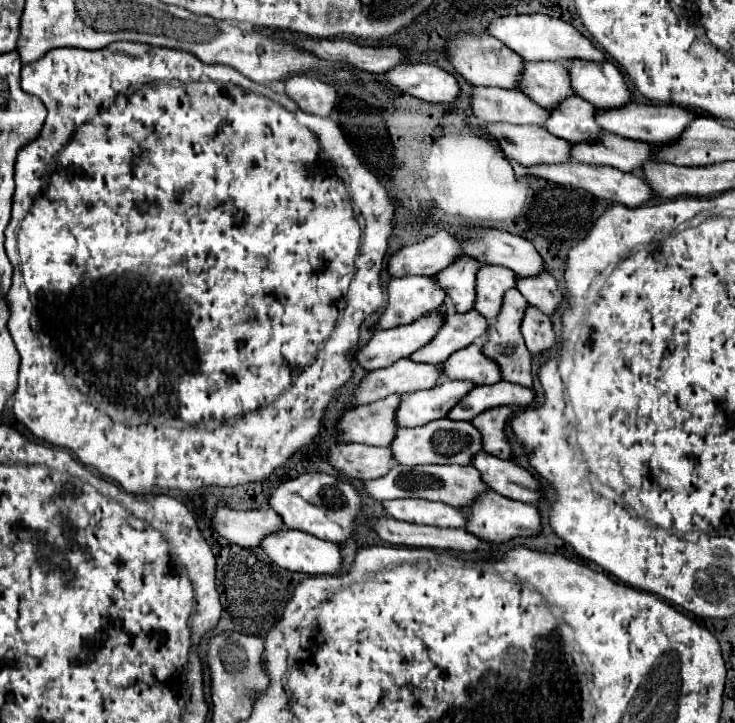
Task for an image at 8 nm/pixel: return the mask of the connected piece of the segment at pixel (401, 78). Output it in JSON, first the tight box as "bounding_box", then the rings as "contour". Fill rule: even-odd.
{"bounding_box":[382,62,458,102],"contour":[[[400,62],[382,76],[390,86],[426,102],[454,102],[458,96],[456,78],[434,64]]]}

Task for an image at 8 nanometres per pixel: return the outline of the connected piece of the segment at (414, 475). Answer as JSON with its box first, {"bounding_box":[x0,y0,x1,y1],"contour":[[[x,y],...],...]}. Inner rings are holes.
{"bounding_box":[364,466,488,508],"contour":[[[392,466],[392,470],[386,476],[374,478],[374,480],[364,480],[364,490],[366,494],[376,500],[376,502],[386,502],[386,500],[396,500],[396,498],[424,498],[432,502],[444,502],[454,508],[466,508],[474,502],[474,498],[480,492],[486,492],[488,488],[484,482],[480,482],[480,472],[474,466]]]}

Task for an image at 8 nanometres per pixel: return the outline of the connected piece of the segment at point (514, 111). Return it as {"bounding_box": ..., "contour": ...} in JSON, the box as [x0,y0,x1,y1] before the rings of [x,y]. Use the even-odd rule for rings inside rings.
{"bounding_box":[472,86,548,124],"contour":[[[472,86],[472,112],[484,122],[512,122],[512,124],[544,124],[548,110],[536,106],[518,90]]]}

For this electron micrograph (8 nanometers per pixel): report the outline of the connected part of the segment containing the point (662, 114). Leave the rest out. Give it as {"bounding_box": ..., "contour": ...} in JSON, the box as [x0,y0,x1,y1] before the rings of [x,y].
{"bounding_box":[596,102,696,144],"contour":[[[628,102],[620,108],[598,108],[596,110],[596,122],[602,130],[614,132],[632,140],[648,142],[648,144],[662,144],[670,142],[684,132],[684,126],[692,122],[696,116],[688,110],[680,110],[680,106],[664,106],[664,104],[636,104]]]}

